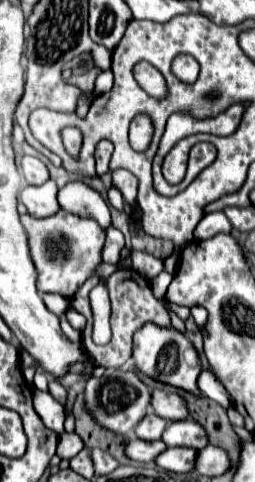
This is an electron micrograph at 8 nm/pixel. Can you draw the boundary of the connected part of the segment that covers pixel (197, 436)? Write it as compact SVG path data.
M193 419L171 421L165 429L165 437L161 437L169 447L193 447L205 449L209 445L209 437L203 425Z

